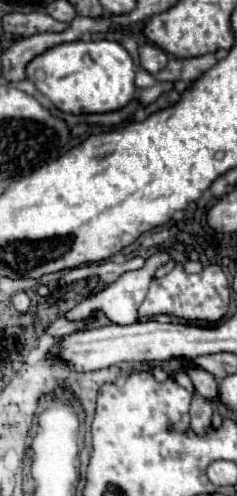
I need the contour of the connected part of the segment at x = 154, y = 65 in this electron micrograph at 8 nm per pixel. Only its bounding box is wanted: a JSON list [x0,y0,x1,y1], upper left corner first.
[139,43,167,73]

